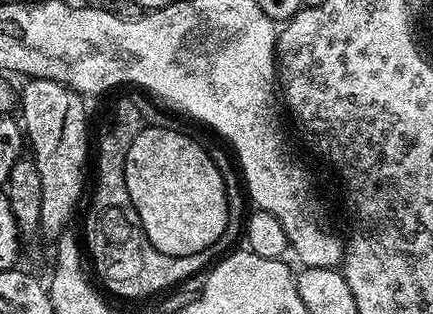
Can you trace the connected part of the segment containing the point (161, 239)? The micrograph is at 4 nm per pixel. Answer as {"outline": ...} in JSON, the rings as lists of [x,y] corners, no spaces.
{"outline":[[[145,126],[138,137],[134,137],[130,153],[126,153],[126,189],[130,189],[130,201],[134,201],[134,209],[138,209],[138,217],[142,221],[142,229],[146,229],[146,237],[150,237],[150,245],[167,255],[186,257],[215,248],[220,243],[228,224],[228,202],[224,182],[211,154],[207,150],[204,152],[190,136],[175,131],[174,127]]]}

